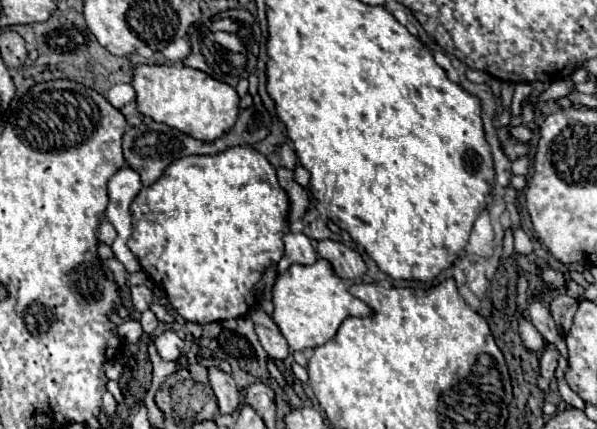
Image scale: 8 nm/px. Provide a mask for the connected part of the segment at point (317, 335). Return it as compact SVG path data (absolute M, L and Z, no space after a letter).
M325 259L313 265L291 265L273 285L273 321L289 343L291 353L313 349L335 337L345 317L369 317L371 309L349 293L345 279L333 275L333 267Z

